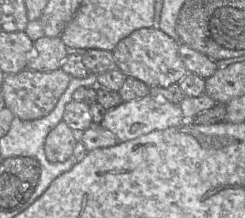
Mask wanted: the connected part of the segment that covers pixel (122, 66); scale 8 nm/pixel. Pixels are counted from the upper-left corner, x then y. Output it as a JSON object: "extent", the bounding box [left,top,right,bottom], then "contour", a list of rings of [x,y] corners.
{"extent":[112,27,188,87],"contour":[[[158,27],[140,28],[120,40],[112,51],[117,68],[126,76],[136,78],[149,87],[177,84],[188,70],[179,55],[179,44]]]}

